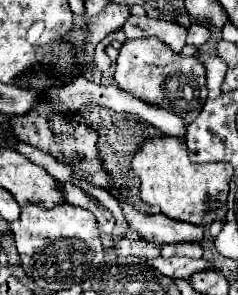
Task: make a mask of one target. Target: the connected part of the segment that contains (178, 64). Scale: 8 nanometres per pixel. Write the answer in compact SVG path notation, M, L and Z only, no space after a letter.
M156 38L126 40L116 60L114 80L122 90L134 94L136 98L142 98L144 102L166 108L182 116L186 122L192 122L200 114L200 108L208 98L204 66L200 64L200 60L196 60L196 56L182 56L178 52L172 52L172 48L164 46L164 42Z

